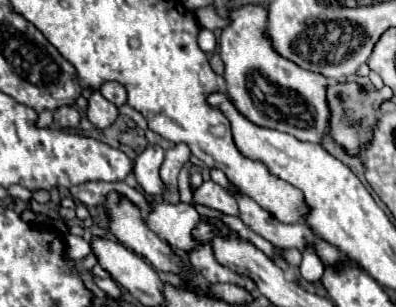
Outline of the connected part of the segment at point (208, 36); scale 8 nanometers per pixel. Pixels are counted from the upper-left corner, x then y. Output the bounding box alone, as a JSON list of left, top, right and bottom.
[199,29,217,53]

